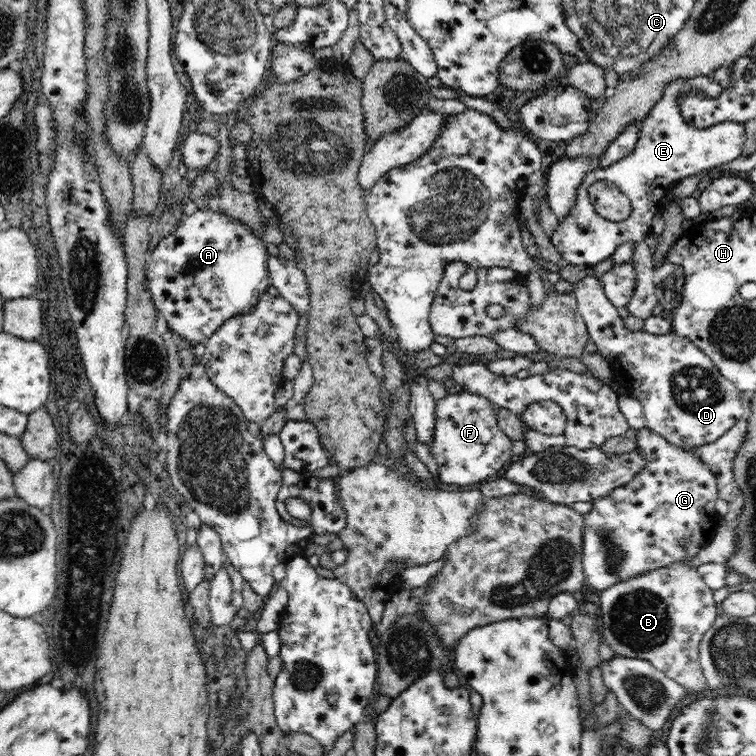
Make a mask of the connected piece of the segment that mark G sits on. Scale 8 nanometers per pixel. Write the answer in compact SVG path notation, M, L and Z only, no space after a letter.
M646 427L637 429L636 446L645 458L645 465L636 478L626 486L614 488L606 498L594 500L592 510L584 515L584 558L581 563L586 582L601 591L658 568L682 565L683 561L706 550L720 526L721 516L716 511L719 500L717 476L698 455L690 449L672 445L662 435Z

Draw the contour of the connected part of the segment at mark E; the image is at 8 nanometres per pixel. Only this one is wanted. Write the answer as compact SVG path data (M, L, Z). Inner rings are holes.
M700 76L666 84L662 92L661 100L656 102L654 108L647 116L639 122L640 138L634 151L628 156L622 157L619 161L606 166L606 168L596 169L594 172L586 174L583 184L576 190L576 202L574 208L566 218L558 218L556 232L550 236L552 244L562 255L568 264L574 266L593 267L594 264L610 258L620 244L631 242L634 247L633 265L636 273L636 288L632 293L630 302L627 304L629 314L645 320L657 311L664 318L672 316L677 309L672 300L669 304L663 304L658 309L657 292L663 292L664 278L673 278L674 294L681 293L685 284L684 270L678 264L664 261L660 266L652 263L653 254L648 242L648 232L652 226L652 220L658 212L663 212L667 196L673 188L690 175L696 175L704 169L711 169L725 162L732 162L741 155L746 142L746 129L742 122L720 122L709 128L698 129L694 125L688 124L679 114L676 106L676 98L692 88L693 94L697 90L704 92L706 96L714 98L720 94L722 87L710 76ZM596 181L610 181L626 194L630 199L632 212L628 218L620 222L612 222L595 212L592 200L589 197L589 186Z

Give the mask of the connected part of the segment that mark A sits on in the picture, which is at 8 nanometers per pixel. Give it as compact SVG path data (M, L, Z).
M197 209L190 216L182 216L177 225L176 230L164 237L147 259L146 286L157 314L164 316L167 328L195 347L205 344L228 318L254 310L254 306L266 297L266 289L271 286L267 265L269 252L264 241L254 235L248 225L232 219L220 209Z

